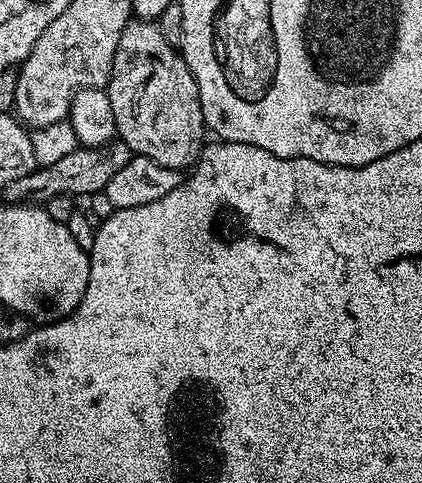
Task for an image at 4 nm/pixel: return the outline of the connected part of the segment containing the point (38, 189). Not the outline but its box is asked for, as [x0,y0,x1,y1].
[3,138,133,206]

